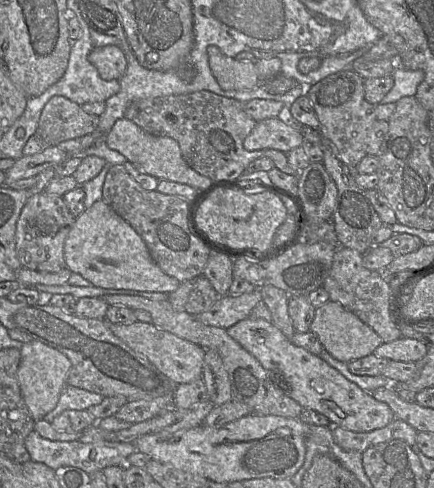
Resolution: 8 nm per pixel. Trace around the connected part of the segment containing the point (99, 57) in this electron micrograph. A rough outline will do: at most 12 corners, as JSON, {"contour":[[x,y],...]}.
{"contour":[[118,46],[94,47],[88,59],[105,81],[126,73]]}

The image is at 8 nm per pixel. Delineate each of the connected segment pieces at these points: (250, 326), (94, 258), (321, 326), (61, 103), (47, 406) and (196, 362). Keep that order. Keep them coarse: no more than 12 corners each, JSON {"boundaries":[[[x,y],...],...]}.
{"boundaries":[[[272,322],[226,329],[303,408],[369,432],[394,413]],[[104,201],[76,217],[66,268],[104,289],[180,285]],[[332,300],[318,306],[310,331],[335,359],[373,354],[383,341]],[[63,96],[41,112],[37,135],[45,144],[92,133],[98,116]],[[39,341],[21,349],[17,379],[35,421],[52,411],[70,360]],[[153,323],[112,332],[176,384],[202,379],[206,349]]]}

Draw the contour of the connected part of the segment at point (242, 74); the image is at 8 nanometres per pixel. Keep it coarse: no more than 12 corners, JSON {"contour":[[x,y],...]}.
{"contour":[[208,46],[210,70],[223,90],[260,85],[254,63]]}

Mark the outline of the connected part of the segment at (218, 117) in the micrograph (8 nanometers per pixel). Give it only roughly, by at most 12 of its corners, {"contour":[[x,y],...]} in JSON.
{"contour":[[202,90],[134,101],[124,118],[176,140],[212,181],[246,177],[261,157],[295,175],[286,153],[248,151],[257,122]]}

